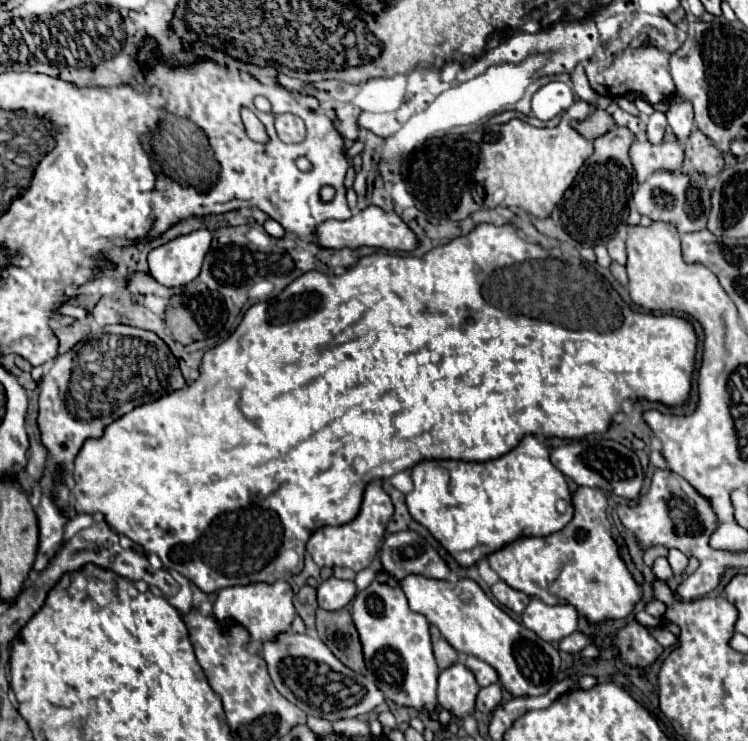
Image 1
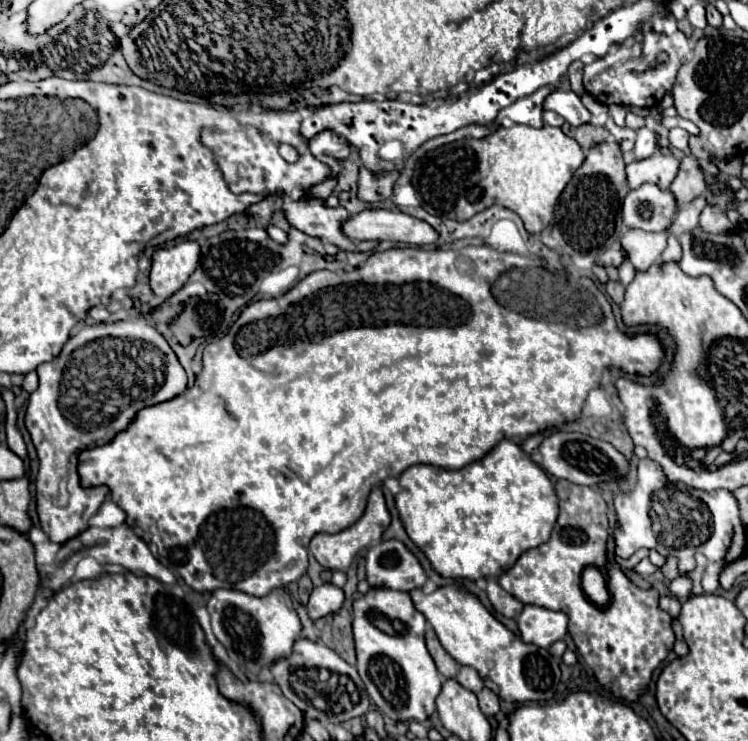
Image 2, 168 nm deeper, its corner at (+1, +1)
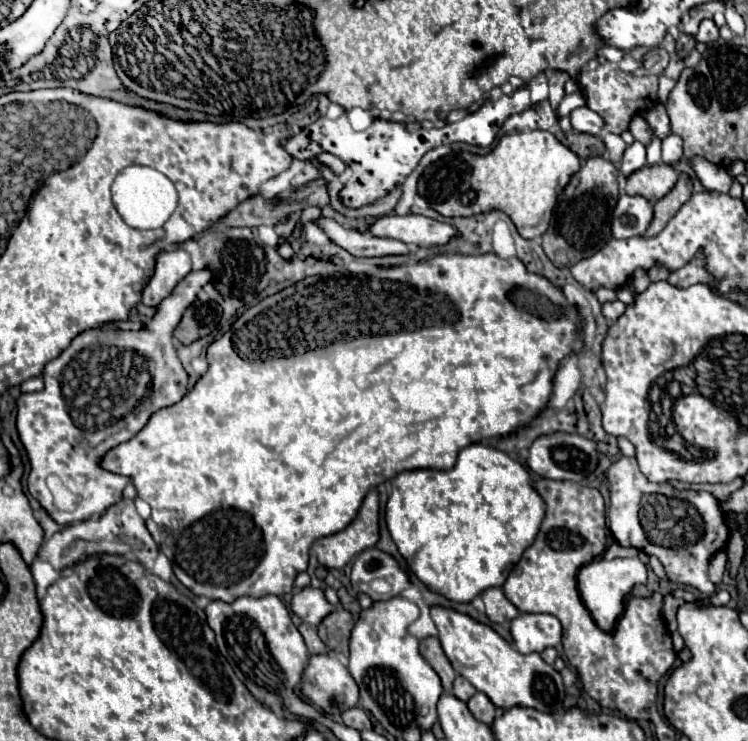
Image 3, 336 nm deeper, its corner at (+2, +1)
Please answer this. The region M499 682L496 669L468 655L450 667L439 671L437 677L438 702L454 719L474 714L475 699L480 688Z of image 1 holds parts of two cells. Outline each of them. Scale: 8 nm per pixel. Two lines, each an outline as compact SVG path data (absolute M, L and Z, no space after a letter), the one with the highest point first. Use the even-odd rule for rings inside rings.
M473 655L464 656L461 661L464 662L465 667L468 667L468 670L471 670L473 675L476 676L476 682L481 688L499 682L496 669L494 669L492 665L489 665L489 663L485 663L485 661L481 661Z
M457 661L450 667L439 671L437 677L438 702L454 719L462 719L474 714L475 699L480 692L480 685L464 662Z

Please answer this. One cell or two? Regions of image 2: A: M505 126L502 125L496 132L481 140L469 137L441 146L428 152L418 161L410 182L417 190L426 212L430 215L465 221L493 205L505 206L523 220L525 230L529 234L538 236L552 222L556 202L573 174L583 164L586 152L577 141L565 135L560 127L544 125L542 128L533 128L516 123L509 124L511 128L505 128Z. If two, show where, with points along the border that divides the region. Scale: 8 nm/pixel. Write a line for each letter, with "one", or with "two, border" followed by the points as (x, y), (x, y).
A: one

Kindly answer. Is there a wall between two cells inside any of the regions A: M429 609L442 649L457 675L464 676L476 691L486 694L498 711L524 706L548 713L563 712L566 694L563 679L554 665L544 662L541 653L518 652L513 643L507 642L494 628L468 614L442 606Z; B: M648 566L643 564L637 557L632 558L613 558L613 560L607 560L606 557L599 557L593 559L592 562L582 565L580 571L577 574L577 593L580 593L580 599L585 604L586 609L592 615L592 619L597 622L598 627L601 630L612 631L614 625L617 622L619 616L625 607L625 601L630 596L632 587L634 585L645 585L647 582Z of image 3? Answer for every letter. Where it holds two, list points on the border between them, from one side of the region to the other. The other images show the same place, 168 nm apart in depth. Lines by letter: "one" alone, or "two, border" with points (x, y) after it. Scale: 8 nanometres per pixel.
A: one
B: one

